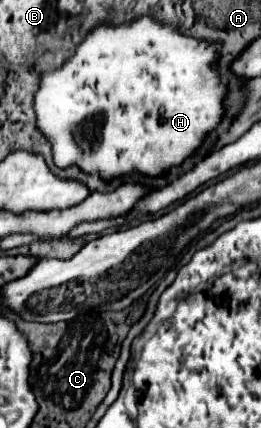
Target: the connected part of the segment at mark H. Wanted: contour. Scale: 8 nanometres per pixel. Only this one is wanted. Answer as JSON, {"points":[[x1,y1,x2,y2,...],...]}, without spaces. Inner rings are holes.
{"points":[[150,17,130,25,92,29,62,69,42,75,36,93,38,127,52,143,54,163,62,169,74,163,88,173,98,171,108,181,130,171,162,175,172,165,180,165,222,117,226,81,212,69,216,49,218,45,184,37,178,29,160,25]]}

